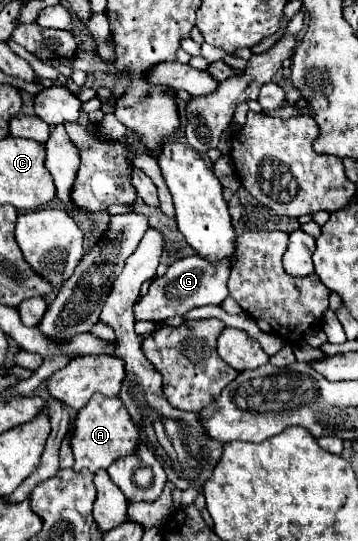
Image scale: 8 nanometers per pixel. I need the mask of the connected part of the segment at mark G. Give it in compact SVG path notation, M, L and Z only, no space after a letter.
M188 256L176 260L162 278L154 278L150 284L148 294L134 306L136 320L166 320L172 316L182 316L192 308L206 306L206 304L222 304L228 296L228 282L230 276L230 260L222 260L218 264L208 262L202 256Z

